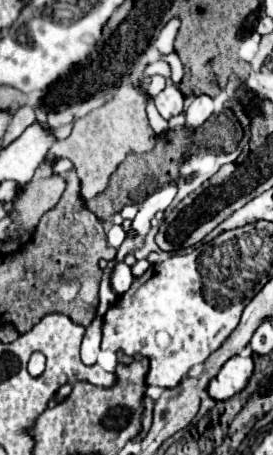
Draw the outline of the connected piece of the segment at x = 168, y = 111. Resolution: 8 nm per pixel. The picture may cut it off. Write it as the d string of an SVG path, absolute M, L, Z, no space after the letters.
M172 84L172 86L166 86L166 88L154 98L154 102L156 102L156 108L158 108L158 112L160 112L160 116L162 116L164 120L170 120L172 116L180 114L182 108L184 108L184 96L182 96L180 88L174 86L174 84Z

